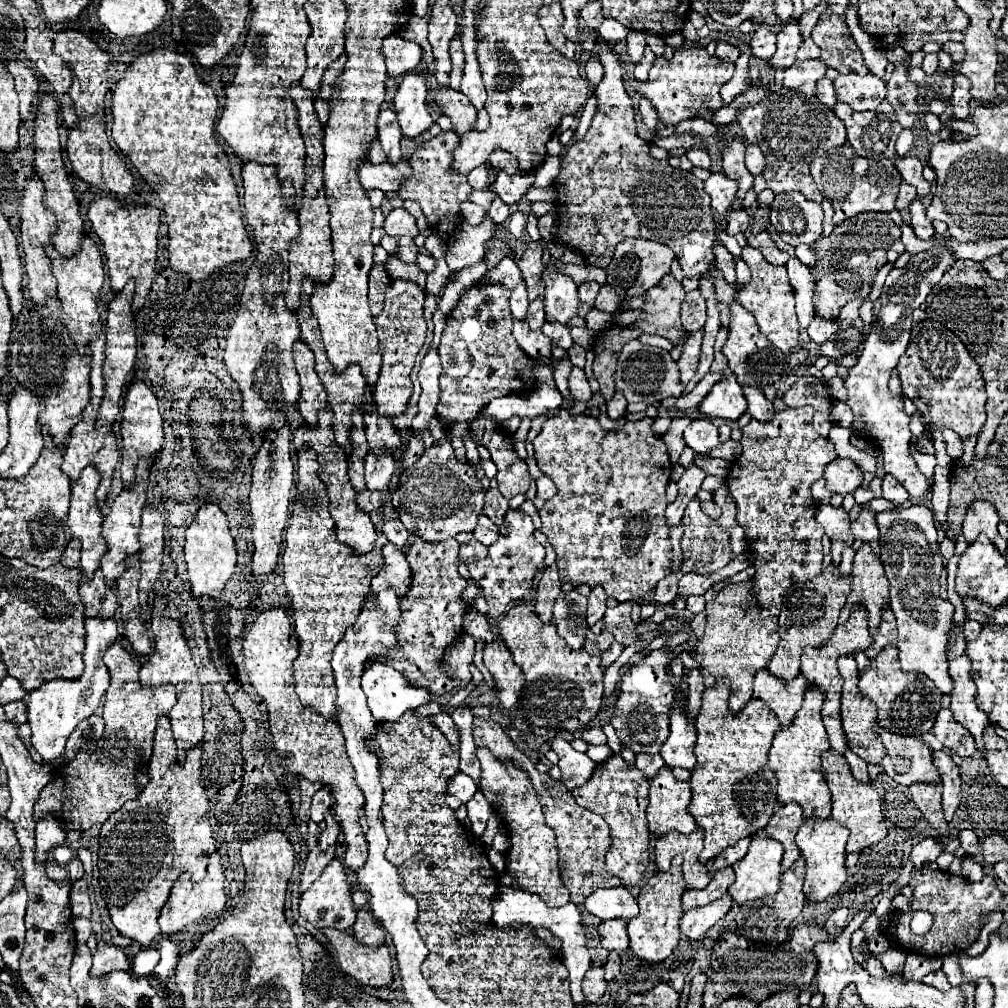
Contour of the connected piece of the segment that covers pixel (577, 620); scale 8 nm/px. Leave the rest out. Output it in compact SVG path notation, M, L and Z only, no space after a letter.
M574 588L570 592L560 592L560 598L554 602L554 626L572 648L582 648L588 634L586 600L588 598Z

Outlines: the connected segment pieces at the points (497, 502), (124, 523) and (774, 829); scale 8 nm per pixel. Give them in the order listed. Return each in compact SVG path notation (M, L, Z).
M488 488L486 490L486 504L484 504L484 514L496 524L502 524L502 518L508 510L508 500L496 490L496 488Z
M136 484L130 490L122 490L114 502L110 512L102 522L102 536L108 544L106 558L126 558L130 554L138 554L138 528L140 514L146 500L146 484Z
M786 804L786 806L776 808L768 826L764 828L768 832L768 838L778 840L784 846L782 872L786 872L796 862L796 858L800 856L800 850L794 842L794 836L798 832L798 828L802 826L802 822L804 822L802 808L798 804Z

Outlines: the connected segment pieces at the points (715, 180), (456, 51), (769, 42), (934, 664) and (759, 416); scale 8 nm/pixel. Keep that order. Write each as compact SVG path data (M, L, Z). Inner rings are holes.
M710 174L710 178L704 182L704 190L712 196L712 208L718 214L724 214L736 200L738 186L724 174Z
M452 38L452 46L450 46L450 58L452 58L452 64L456 68L464 68L464 50L462 50L462 42L460 38Z
M760 24L758 30L750 38L750 48L754 56L762 60L770 60L772 54L776 52L776 34L772 32L772 28Z
M912 504L902 512L878 512L876 526L880 530L880 560L890 580L890 608L898 622L898 650L900 668L904 672L926 674L940 692L952 692L952 678L948 674L946 642L952 628L954 606L938 594L938 578L944 568L938 548L938 528L930 508Z
M744 388L744 396L746 396L746 402L748 402L748 414L752 418L756 418L758 422L768 422L768 418L772 418L774 414L774 408L772 408L772 402L756 388Z

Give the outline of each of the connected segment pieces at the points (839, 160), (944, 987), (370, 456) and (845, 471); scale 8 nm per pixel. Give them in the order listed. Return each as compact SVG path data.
M844 144L840 148L832 148L820 158L812 160L810 174L822 192L822 196L834 208L834 226L852 218L860 212L892 212L898 196L898 186L902 182L896 166L890 160L870 160L858 156L852 146Z
M941 969L926 975L921 982L934 986L940 991L948 991L951 988L951 985Z
M368 452L366 458L364 458L364 468L366 468L366 486L368 490L388 490L390 486L390 480L394 476L394 470L396 470L396 462L390 454L374 454L374 452Z
M836 458L824 470L826 488L834 494L854 492L862 484L862 472L852 460Z

